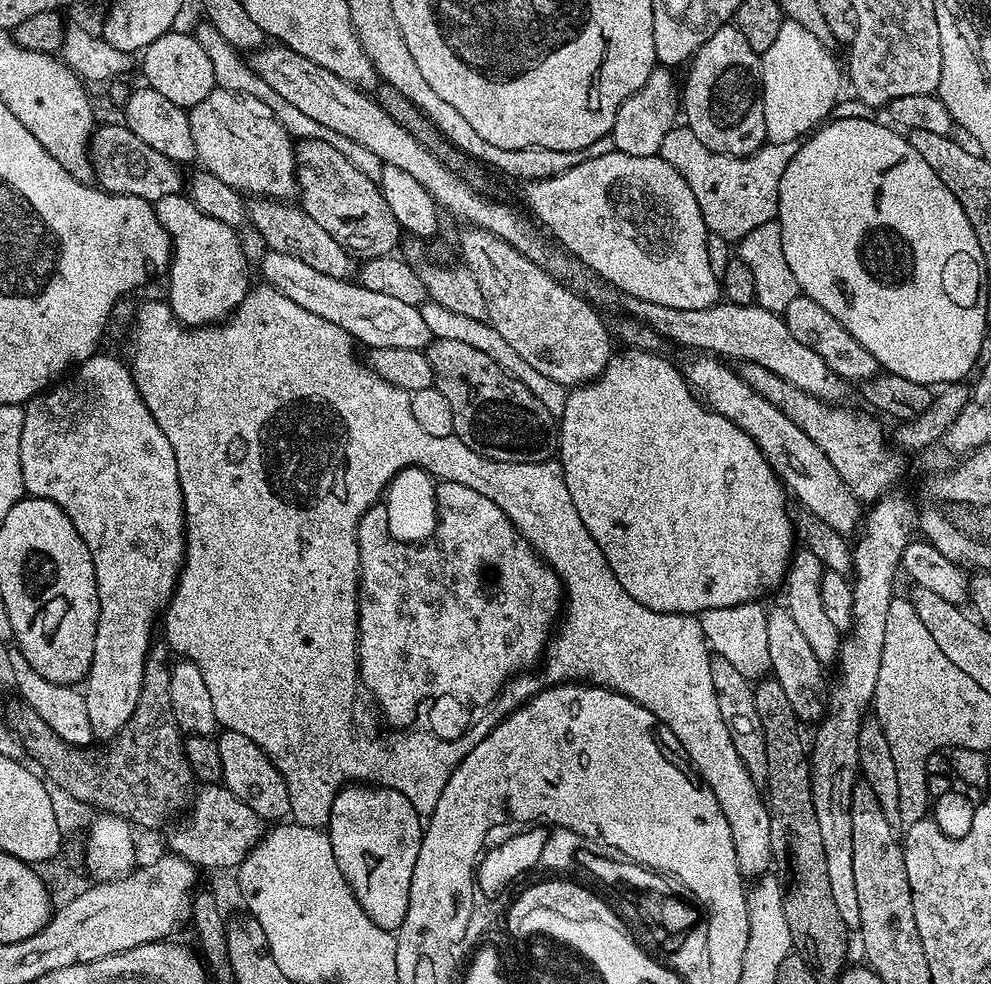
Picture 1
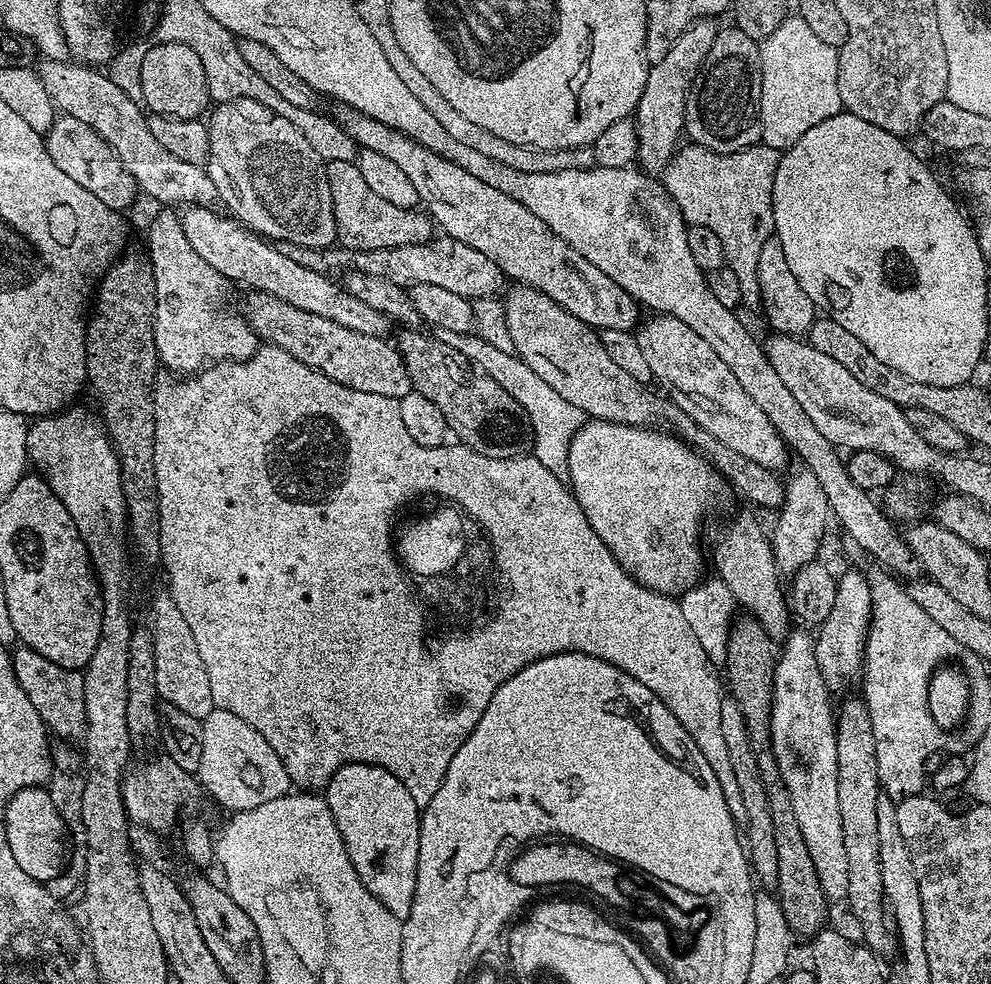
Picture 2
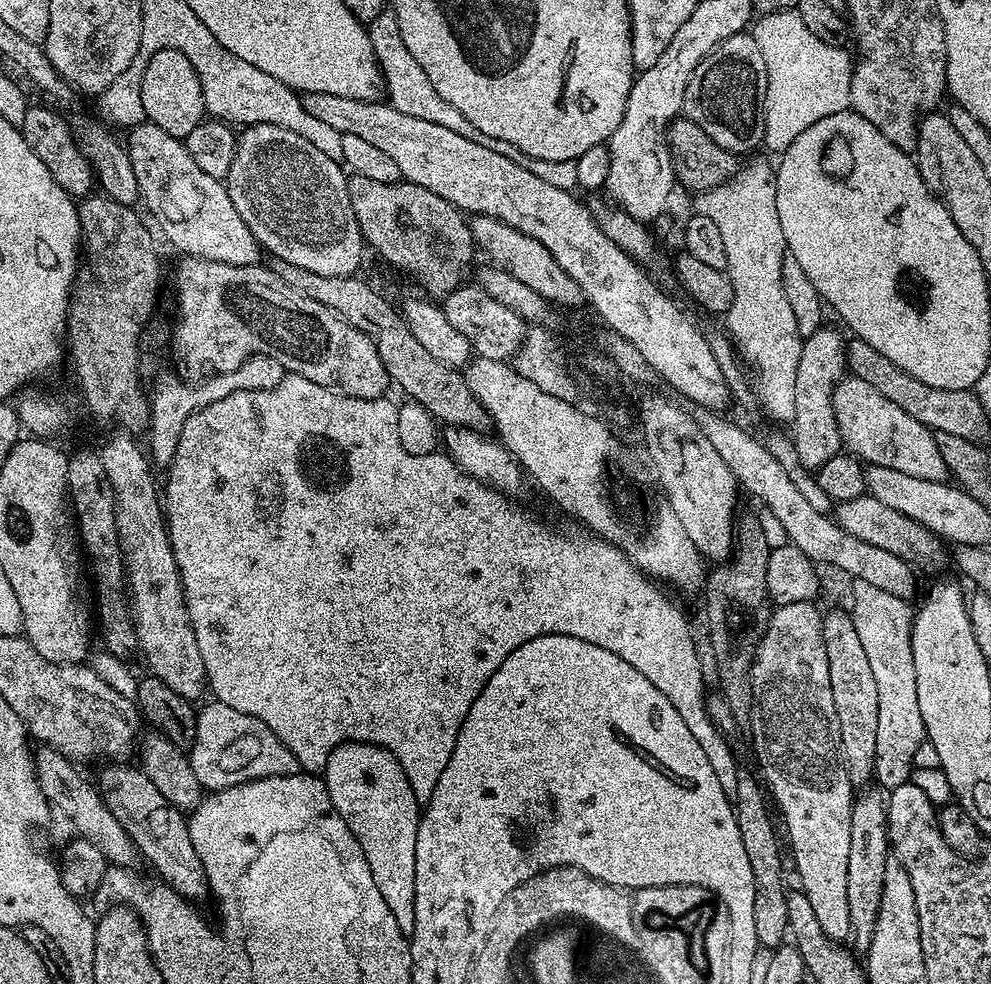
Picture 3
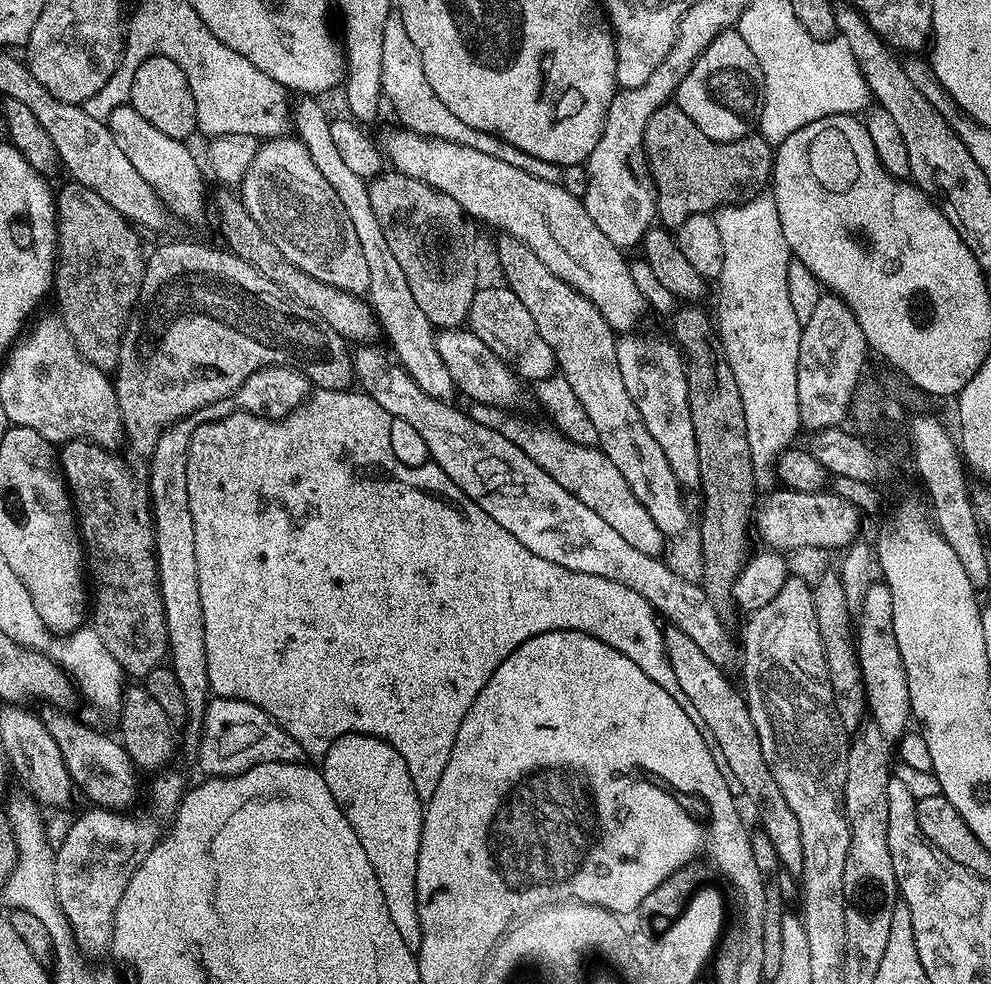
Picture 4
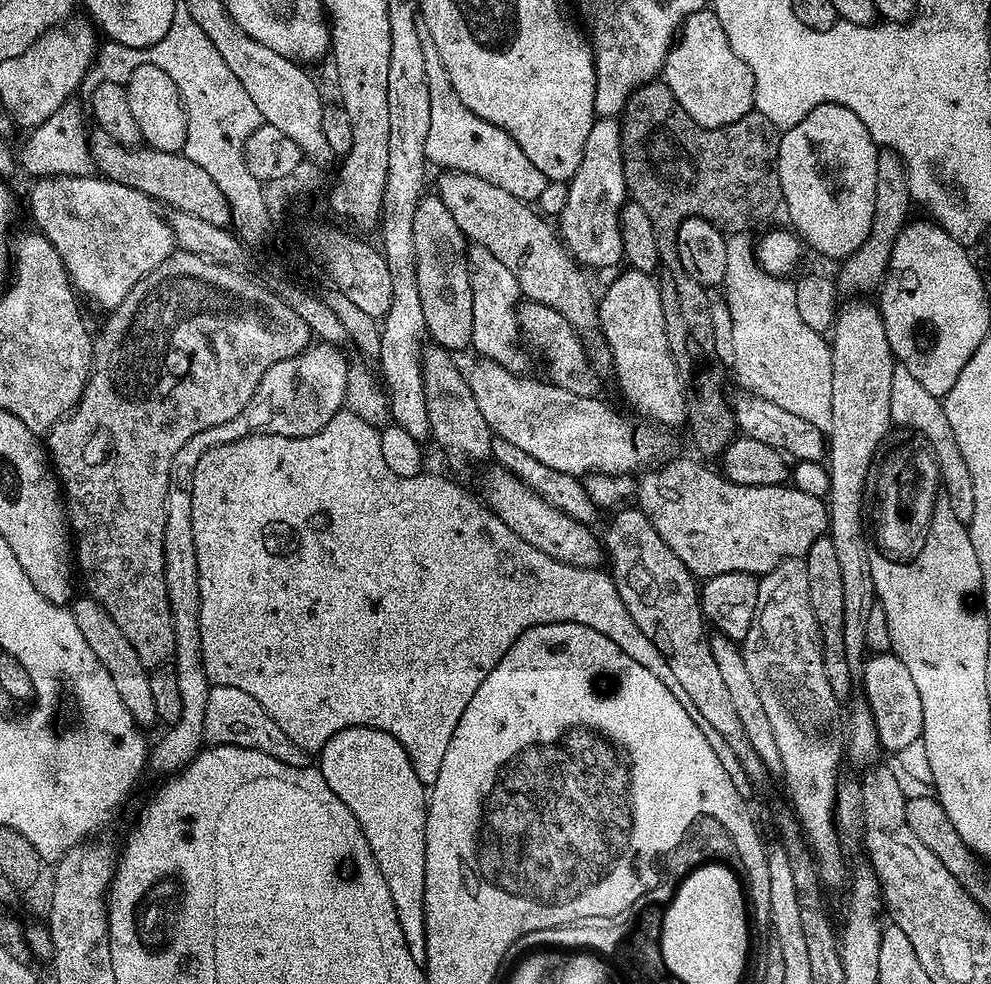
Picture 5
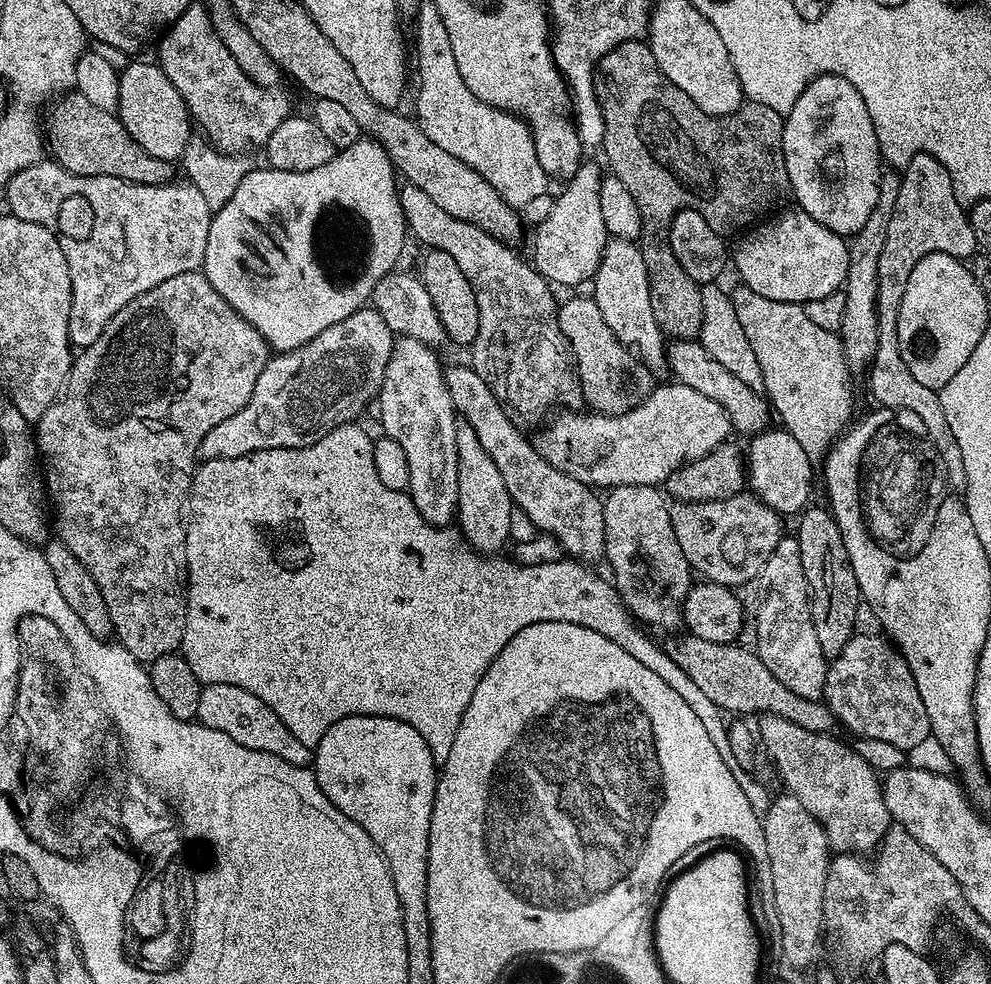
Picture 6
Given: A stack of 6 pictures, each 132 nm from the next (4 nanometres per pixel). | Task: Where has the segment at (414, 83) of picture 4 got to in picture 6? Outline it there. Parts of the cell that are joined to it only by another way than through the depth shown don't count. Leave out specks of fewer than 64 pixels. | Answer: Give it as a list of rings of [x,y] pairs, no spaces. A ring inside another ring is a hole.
[[[421,3],[414,27],[414,72],[420,75],[414,111],[416,123],[430,142],[442,146],[446,154],[452,154],[482,174],[482,178],[511,208],[523,210],[526,202],[538,198],[538,194],[548,192],[550,188],[550,177],[538,162],[531,130],[519,116],[503,112],[470,94],[470,86],[466,86],[462,74],[458,74],[458,62],[454,62],[454,50],[450,50],[450,37],[446,35],[442,16],[434,10],[432,3]]]

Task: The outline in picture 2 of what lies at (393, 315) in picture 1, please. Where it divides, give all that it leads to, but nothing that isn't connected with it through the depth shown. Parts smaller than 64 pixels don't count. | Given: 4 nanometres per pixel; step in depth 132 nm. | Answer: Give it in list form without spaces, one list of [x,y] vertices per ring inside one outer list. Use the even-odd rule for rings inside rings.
[[[188,206],[183,209],[182,215],[180,216],[180,221],[182,222],[182,230],[186,230],[186,238],[190,241],[190,246],[194,246],[194,252],[198,254],[206,262],[210,262],[210,266],[214,266],[214,270],[218,270],[218,274],[222,274],[228,280],[232,281],[233,285],[239,286],[240,284],[244,287],[244,290],[251,290],[253,292],[265,292],[270,294],[274,298],[278,298],[282,302],[290,302],[290,306],[298,306],[300,310],[306,310],[312,314],[322,314],[322,318],[330,318],[332,322],[338,322],[340,326],[347,326],[350,330],[358,330],[358,334],[370,334],[371,336],[382,336],[387,337],[388,333],[388,324],[390,325],[389,317],[382,315],[378,310],[374,310],[374,306],[366,306],[366,302],[362,302],[358,298],[354,298],[354,294],[347,292],[343,286],[343,283],[337,282],[336,284],[331,275],[319,272],[318,270],[310,270],[310,266],[302,266],[298,262],[294,262],[290,258],[286,258],[285,255],[281,255],[281,252],[275,249],[275,246],[272,242],[269,242],[265,237],[257,235],[252,231],[251,228],[245,227],[240,223],[239,220],[233,218],[231,215],[223,214],[224,216],[219,216],[218,213],[212,212],[211,207],[208,206]]]

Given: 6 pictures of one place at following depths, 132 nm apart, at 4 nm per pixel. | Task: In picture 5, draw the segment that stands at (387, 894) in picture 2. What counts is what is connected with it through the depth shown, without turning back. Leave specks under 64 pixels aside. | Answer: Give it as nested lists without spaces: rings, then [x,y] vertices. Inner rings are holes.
[[[354,726],[334,734],[330,742],[318,753],[318,767],[322,778],[326,778],[326,786],[354,814],[362,834],[366,834],[366,842],[370,842],[370,850],[378,862],[378,870],[382,870],[382,878],[386,878],[386,886],[390,890],[390,898],[394,901],[394,910],[398,910],[398,926],[402,926],[402,938],[406,938],[406,950],[410,950],[410,958],[423,965],[426,958],[426,914],[424,899],[426,898],[426,818],[428,817],[429,793],[426,786],[414,774],[414,766],[398,738],[386,734],[377,728]]]

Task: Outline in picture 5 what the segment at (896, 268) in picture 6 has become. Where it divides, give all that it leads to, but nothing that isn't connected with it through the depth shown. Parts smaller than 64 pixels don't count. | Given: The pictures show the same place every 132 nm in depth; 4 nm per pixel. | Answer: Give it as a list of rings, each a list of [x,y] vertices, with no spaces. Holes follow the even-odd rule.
[[[897,363],[894,378],[890,382],[890,414],[893,425],[905,424],[905,429],[924,437],[932,449],[936,464],[940,468],[940,483],[944,485],[950,498],[950,506],[959,520],[965,522],[974,518],[974,478],[970,478],[970,470],[966,466],[966,458],[962,458],[962,450],[958,450],[958,442],[954,442],[954,430],[950,430],[950,422],[946,418],[941,397],[930,394],[906,366]]]

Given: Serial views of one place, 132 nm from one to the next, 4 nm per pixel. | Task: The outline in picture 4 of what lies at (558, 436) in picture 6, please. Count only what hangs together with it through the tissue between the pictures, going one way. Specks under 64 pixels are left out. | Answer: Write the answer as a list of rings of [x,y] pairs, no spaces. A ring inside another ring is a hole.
[[[458,327],[441,331],[436,337],[436,345],[461,397],[469,396],[469,401],[482,403],[496,410],[504,410],[502,408],[507,404],[515,402],[522,387],[521,381],[504,361],[496,357],[494,350],[490,350],[490,346],[486,346],[486,342],[482,342],[482,338],[478,338],[471,330]]]

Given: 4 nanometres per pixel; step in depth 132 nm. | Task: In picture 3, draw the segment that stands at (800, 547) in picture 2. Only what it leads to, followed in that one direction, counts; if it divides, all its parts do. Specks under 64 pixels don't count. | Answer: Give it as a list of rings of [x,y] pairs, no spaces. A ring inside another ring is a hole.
[[[821,326],[814,334],[803,337],[803,341],[802,354],[798,358],[798,374],[794,377],[794,418],[790,422],[790,428],[792,428],[792,430],[790,429],[790,437],[802,466],[809,470],[815,470],[822,466],[822,462],[839,456],[842,452],[838,424],[834,418],[832,389],[835,388],[836,383],[846,372],[846,361],[844,359],[846,340],[845,337],[840,337],[834,329]]]

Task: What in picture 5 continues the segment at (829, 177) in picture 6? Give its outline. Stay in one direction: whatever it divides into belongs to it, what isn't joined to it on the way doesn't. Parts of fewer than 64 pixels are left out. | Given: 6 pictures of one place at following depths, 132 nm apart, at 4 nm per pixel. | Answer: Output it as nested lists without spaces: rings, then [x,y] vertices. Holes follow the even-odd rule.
[[[823,104],[798,126],[787,129],[781,135],[778,146],[778,178],[782,186],[782,208],[788,211],[787,223],[809,249],[821,252],[824,256],[833,256],[836,262],[854,254],[872,229],[874,218],[874,178],[878,174],[876,154],[878,145],[872,141],[870,130],[862,126],[862,118],[854,110],[846,110],[841,104]]]

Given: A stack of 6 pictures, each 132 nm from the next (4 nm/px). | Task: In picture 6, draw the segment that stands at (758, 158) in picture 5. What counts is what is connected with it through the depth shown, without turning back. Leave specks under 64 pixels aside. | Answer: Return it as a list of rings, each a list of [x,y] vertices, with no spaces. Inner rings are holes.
[[[644,40],[622,42],[597,62],[594,94],[598,98],[604,123],[602,153],[612,167],[609,168],[611,175],[616,176],[626,190],[630,190],[630,198],[634,198],[634,206],[638,206],[638,214],[642,214],[638,247],[642,262],[646,262],[654,322],[658,322],[669,341],[695,340],[702,330],[701,285],[696,284],[694,278],[682,270],[678,258],[674,258],[674,250],[670,246],[670,226],[676,215],[687,208],[710,221],[755,221],[767,217],[780,206],[775,204],[789,199],[786,158],[782,150],[784,116],[770,110],[770,106],[751,102],[741,104],[739,110],[729,116],[711,116],[698,110],[694,101],[683,90],[678,90],[666,74],[662,74]]]

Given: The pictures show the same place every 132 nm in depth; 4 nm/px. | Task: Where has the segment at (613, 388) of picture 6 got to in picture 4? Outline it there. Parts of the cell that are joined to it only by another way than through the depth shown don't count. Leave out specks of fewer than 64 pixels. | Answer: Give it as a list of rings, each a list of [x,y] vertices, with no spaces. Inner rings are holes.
[[[506,286],[500,288],[477,287],[474,302],[470,302],[470,310],[466,321],[467,327],[494,354],[499,360],[504,361],[521,381],[534,380],[533,382],[547,381],[557,371],[556,359],[546,346],[542,334],[538,334],[538,326],[534,326],[534,318],[530,318],[530,310],[518,302],[518,294],[514,294]]]

